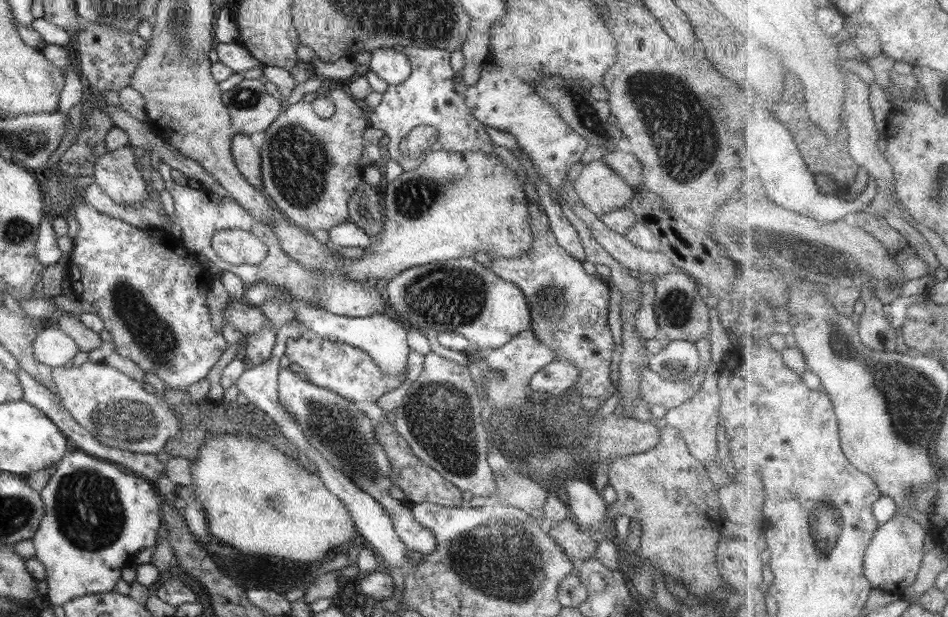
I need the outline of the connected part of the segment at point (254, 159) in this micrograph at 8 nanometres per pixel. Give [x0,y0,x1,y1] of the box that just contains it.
[231,133,262,191]

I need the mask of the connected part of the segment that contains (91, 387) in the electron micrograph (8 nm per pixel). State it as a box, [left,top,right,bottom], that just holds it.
[52,361,180,454]

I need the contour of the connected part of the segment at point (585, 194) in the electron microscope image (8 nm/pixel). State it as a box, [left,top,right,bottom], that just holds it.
[576,160,636,216]

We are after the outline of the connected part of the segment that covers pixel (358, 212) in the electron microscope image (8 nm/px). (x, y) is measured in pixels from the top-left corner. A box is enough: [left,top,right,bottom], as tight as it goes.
[348,181,384,236]

